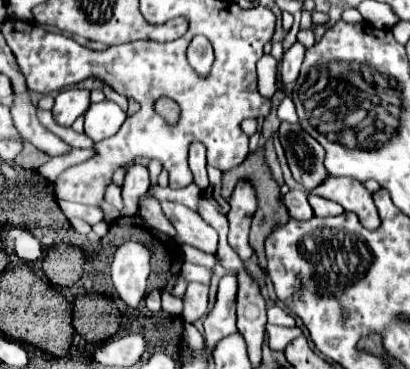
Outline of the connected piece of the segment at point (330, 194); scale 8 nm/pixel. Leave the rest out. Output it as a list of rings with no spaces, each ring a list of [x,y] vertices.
[[[331,176],[325,184],[313,190],[313,194],[319,194],[327,200],[341,204],[345,210],[355,212],[367,230],[375,230],[381,224],[377,208],[373,204],[373,196],[359,180]]]

